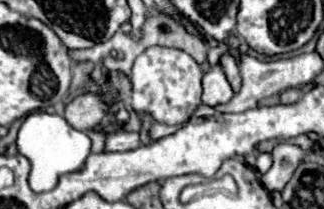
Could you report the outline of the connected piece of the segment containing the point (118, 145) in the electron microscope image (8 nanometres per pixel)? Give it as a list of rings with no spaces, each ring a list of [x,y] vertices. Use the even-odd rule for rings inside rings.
[[[115,133],[107,137],[107,151],[129,151],[139,145],[139,133]]]

